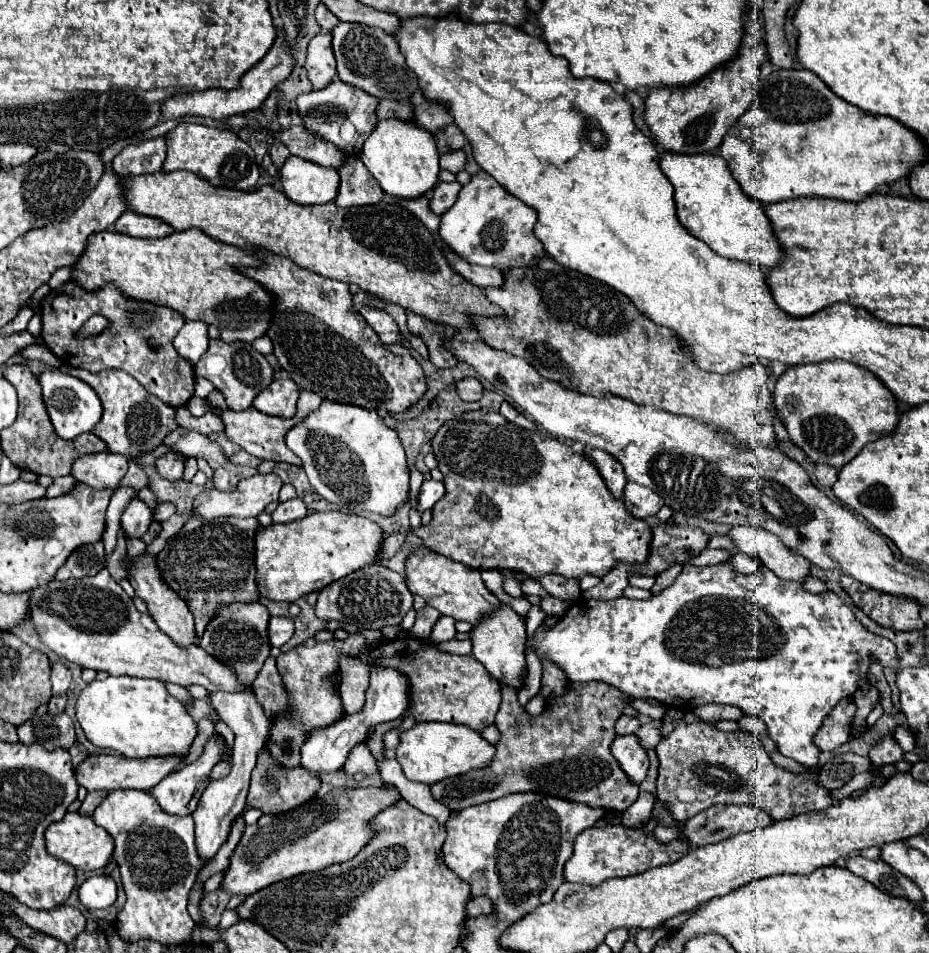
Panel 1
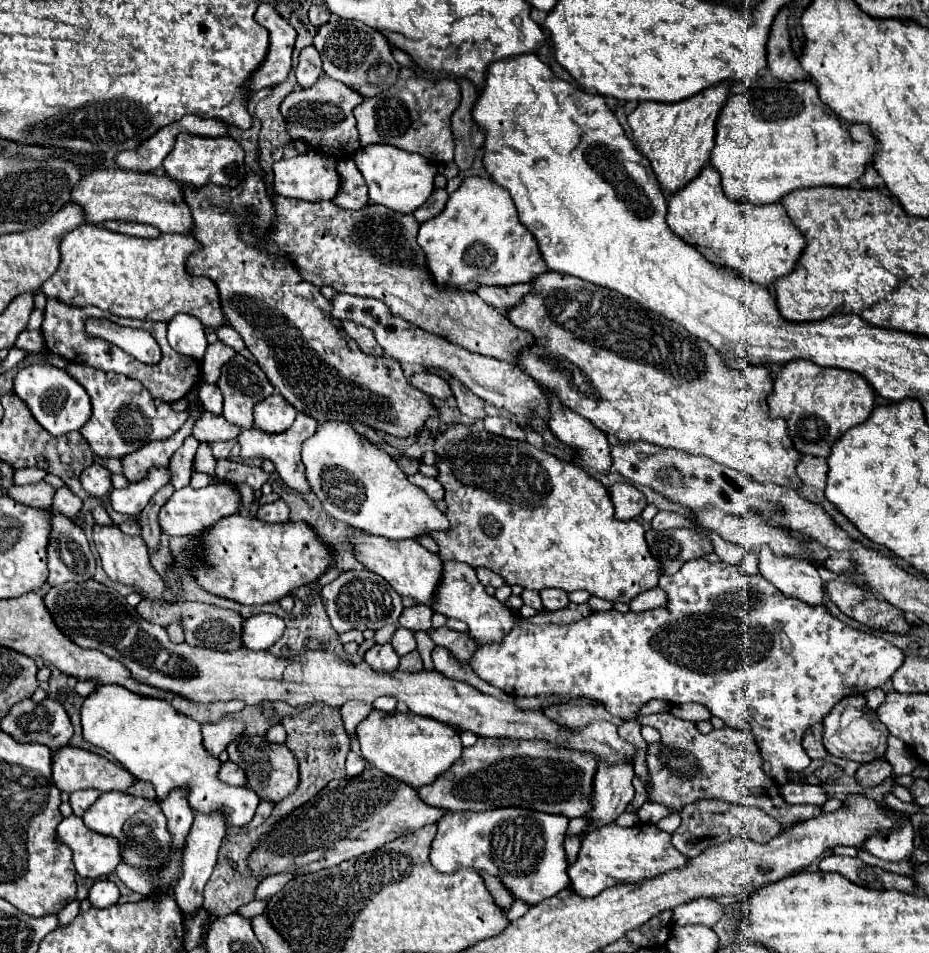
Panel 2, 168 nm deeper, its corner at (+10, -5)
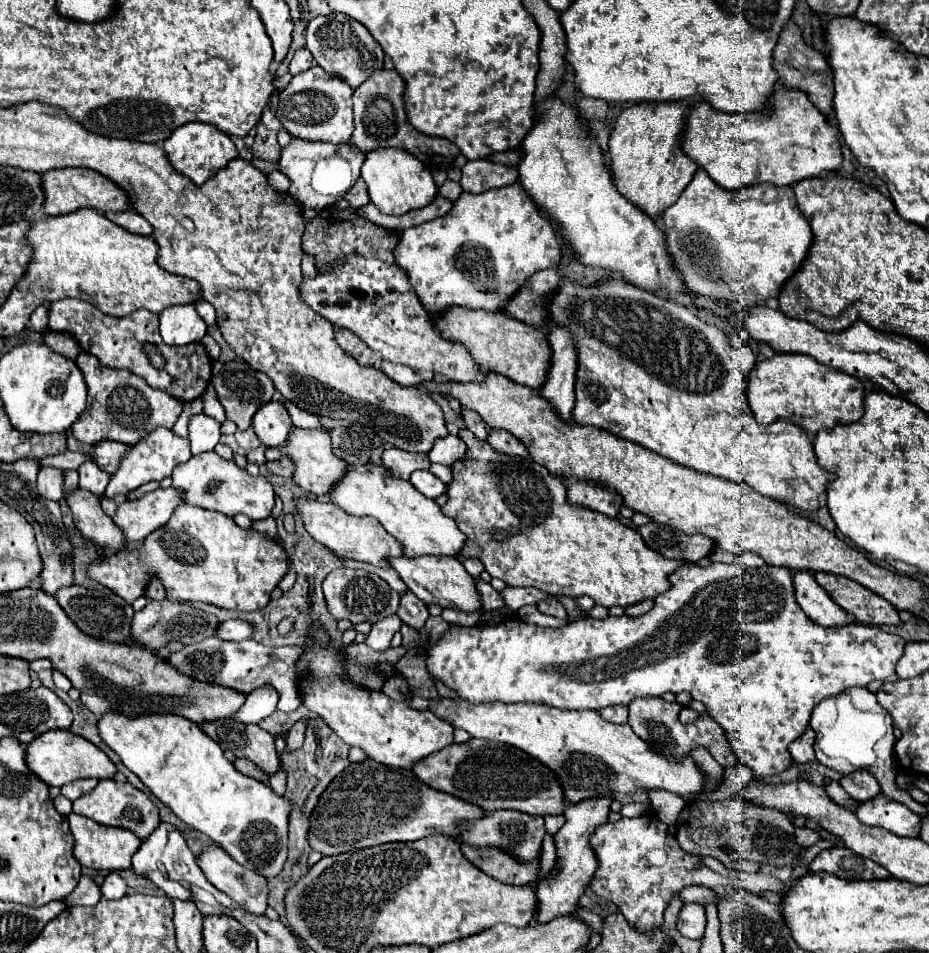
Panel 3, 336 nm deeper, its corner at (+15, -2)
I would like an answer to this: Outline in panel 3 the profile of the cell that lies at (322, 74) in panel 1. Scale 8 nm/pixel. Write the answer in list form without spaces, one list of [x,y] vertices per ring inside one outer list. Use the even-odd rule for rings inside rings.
[[[297,49],[297,53],[293,55],[293,59],[291,59],[291,63],[289,63],[289,73],[291,75],[297,75],[297,73],[301,73],[301,71],[305,71],[305,69],[309,69],[313,65],[313,55],[309,53],[309,49]]]

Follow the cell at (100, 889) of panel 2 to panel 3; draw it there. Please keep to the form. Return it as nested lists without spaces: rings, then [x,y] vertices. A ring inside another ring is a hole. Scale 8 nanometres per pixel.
[[[117,871],[109,873],[101,885],[101,893],[107,899],[121,899],[127,893],[127,883],[121,879],[121,875]]]

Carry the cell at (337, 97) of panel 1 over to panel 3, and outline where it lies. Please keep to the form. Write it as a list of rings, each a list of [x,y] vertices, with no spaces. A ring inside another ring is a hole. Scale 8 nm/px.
[[[319,65],[295,75],[291,83],[279,95],[279,107],[275,111],[283,127],[293,135],[309,141],[329,141],[347,143],[353,133],[353,109],[351,109],[353,89],[345,85],[339,77],[325,73]]]

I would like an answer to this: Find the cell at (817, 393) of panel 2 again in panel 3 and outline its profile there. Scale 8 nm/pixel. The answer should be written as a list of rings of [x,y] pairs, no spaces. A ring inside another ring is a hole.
[[[775,353],[771,359],[765,359],[755,365],[747,379],[747,397],[755,419],[763,425],[777,419],[789,419],[811,437],[823,427],[835,427],[839,423],[853,423],[863,417],[863,383],[815,361],[809,355],[797,353]]]

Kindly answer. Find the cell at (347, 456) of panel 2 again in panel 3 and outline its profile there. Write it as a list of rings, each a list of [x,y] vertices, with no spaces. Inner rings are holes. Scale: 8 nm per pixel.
[[[373,465],[371,471],[361,473],[355,467],[349,467],[341,483],[331,491],[331,501],[353,515],[371,515],[375,517],[387,533],[391,533],[403,547],[407,557],[417,555],[435,555],[435,557],[459,557],[463,543],[467,541],[453,519],[445,517],[437,503],[423,493],[419,493],[409,481],[397,481],[387,475],[381,465]]]

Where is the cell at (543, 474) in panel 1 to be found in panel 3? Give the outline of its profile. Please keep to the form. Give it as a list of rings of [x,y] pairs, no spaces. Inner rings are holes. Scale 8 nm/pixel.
[[[461,429],[459,437],[467,443],[467,457],[453,465],[453,481],[447,487],[447,503],[441,513],[455,519],[457,527],[467,535],[461,557],[479,557],[491,577],[505,581],[509,587],[537,587],[552,595],[591,597],[603,607],[629,607],[645,599],[655,599],[665,593],[671,583],[669,575],[683,563],[681,559],[665,559],[661,553],[649,549],[635,529],[625,527],[617,519],[601,513],[571,507],[565,501],[567,487],[561,477],[553,477],[543,465],[531,459],[513,459],[493,451],[487,441],[479,441],[469,429]]]

